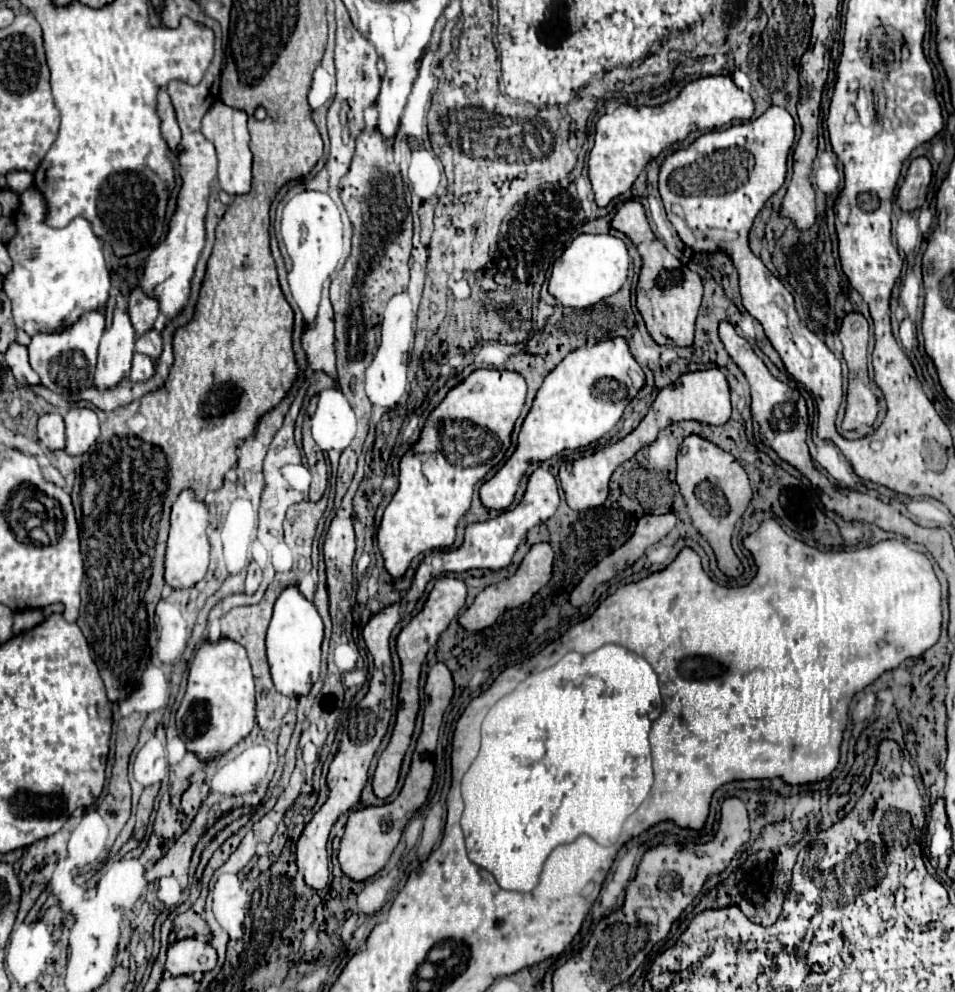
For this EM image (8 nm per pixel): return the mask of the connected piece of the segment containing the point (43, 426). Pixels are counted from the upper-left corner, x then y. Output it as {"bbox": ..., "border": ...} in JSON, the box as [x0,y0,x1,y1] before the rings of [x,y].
{"bbox":[38,413,66,451],"border":[[[48,413],[38,419],[38,439],[44,447],[58,451],[66,447],[64,419],[60,413]]]}

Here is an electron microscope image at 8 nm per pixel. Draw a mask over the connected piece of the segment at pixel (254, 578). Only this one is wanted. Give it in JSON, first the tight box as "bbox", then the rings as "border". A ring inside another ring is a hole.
{"bbox":[246,561,262,595],"border":[[[252,561],[248,567],[248,577],[246,577],[246,595],[254,595],[260,587],[260,581],[262,581],[262,569],[258,567],[256,561]]]}

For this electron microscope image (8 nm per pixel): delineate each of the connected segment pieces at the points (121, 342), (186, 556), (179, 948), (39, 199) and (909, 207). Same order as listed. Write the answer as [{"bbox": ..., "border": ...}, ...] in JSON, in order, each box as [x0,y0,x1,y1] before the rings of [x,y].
[{"bbox":[94,309,136,391],"border":[[[116,309],[112,327],[106,329],[100,341],[98,365],[94,373],[96,389],[100,391],[116,389],[116,385],[120,385],[130,375],[134,341],[136,341],[136,335],[134,335],[128,313]]]},{"bbox":[166,489,210,589],"border":[[[186,489],[178,495],[176,503],[172,505],[172,517],[170,517],[170,537],[168,537],[168,547],[166,547],[166,583],[174,589],[182,587],[192,587],[198,581],[204,579],[206,569],[208,569],[208,529],[210,515],[206,503],[194,499],[194,491]]]},{"bbox":[166,939,218,975],"border":[[[182,939],[168,949],[166,971],[172,975],[206,973],[216,967],[216,959],[218,957],[212,945],[198,939]]]},{"bbox":[4,187,110,337],"border":[[[34,187],[26,189],[20,195],[20,209],[16,215],[18,233],[12,241],[8,241],[8,253],[14,261],[12,271],[4,277],[4,293],[12,301],[14,323],[18,329],[24,329],[30,337],[36,333],[54,333],[74,325],[84,313],[98,311],[108,301],[110,291],[110,273],[106,269],[106,261],[102,255],[102,243],[94,235],[90,223],[84,217],[76,217],[64,229],[52,229],[44,221],[46,217],[46,201],[42,193]]]},{"bbox":[896,157,932,211],"border":[[[918,157],[910,163],[908,171],[906,171],[906,179],[898,189],[898,197],[896,203],[900,205],[902,211],[914,211],[918,209],[922,191],[928,187],[932,179],[932,165],[926,157]]]}]

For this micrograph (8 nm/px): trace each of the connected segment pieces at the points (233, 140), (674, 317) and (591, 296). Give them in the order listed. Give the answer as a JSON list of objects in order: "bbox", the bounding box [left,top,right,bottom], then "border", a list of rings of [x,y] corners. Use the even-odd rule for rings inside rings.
[{"bbox":[202,101,252,195],"border":[[[216,101],[202,119],[202,135],[216,147],[218,157],[218,183],[230,195],[244,195],[252,185],[252,153],[248,147],[248,129],[246,129],[246,113]]]},{"bbox":[612,201,702,347],"border":[[[626,201],[616,213],[612,227],[626,233],[632,243],[638,247],[638,253],[644,259],[644,267],[640,271],[638,287],[636,287],[636,303],[648,327],[648,333],[658,345],[678,345],[690,347],[694,343],[694,327],[696,315],[702,301],[702,279],[698,273],[690,271],[684,263],[680,263],[664,245],[658,241],[648,225],[646,209],[638,201]]]},{"bbox":[550,235,630,307],"border":[[[578,235],[552,267],[550,293],[566,307],[592,307],[614,295],[628,279],[630,253],[626,243],[612,235]]]}]

